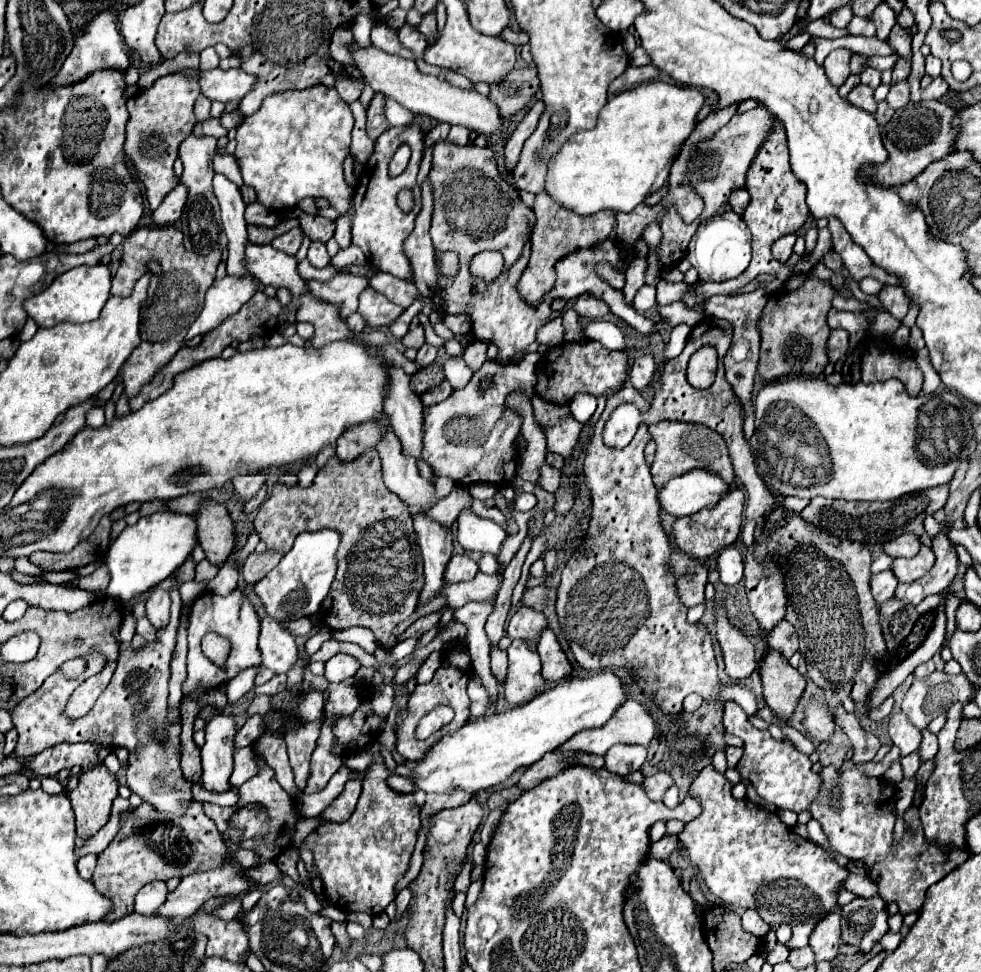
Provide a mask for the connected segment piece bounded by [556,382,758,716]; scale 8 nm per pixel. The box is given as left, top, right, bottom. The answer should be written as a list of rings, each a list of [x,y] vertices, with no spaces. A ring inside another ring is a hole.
[[[626,382],[626,386],[608,400],[606,410],[602,412],[598,424],[594,426],[594,436],[586,448],[586,458],[584,458],[584,478],[586,478],[586,486],[592,492],[592,516],[590,516],[588,538],[584,546],[568,560],[566,568],[562,570],[562,582],[558,588],[558,602],[556,602],[556,612],[562,632],[566,632],[568,646],[582,668],[586,670],[604,670],[614,666],[632,668],[640,688],[646,694],[652,694],[654,702],[668,714],[680,714],[684,710],[682,700],[688,694],[696,692],[704,700],[712,698],[724,702],[732,698],[744,708],[748,716],[754,716],[758,712],[758,702],[752,690],[738,684],[728,684],[726,692],[718,690],[720,680],[716,674],[716,658],[714,658],[710,634],[706,628],[686,622],[688,608],[680,600],[680,594],[676,590],[676,576],[668,566],[672,548],[668,536],[660,528],[658,490],[650,478],[650,466],[644,460],[644,446],[650,440],[648,426],[640,424],[634,440],[622,450],[610,448],[602,440],[602,432],[610,414],[622,402],[636,404],[640,412],[646,412],[650,408],[650,404],[642,398],[642,394],[636,388],[632,388],[630,382]]]

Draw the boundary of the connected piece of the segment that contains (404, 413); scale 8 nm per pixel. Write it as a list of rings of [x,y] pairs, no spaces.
[[[390,368],[390,390],[384,400],[384,412],[402,444],[404,456],[420,460],[424,448],[424,406],[420,396],[410,390],[410,378],[404,370]]]

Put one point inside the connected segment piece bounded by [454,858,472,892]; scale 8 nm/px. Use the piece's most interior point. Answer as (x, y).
(462, 882)

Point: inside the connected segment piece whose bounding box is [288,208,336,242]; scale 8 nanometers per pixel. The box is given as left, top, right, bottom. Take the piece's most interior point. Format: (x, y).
(315, 227)

